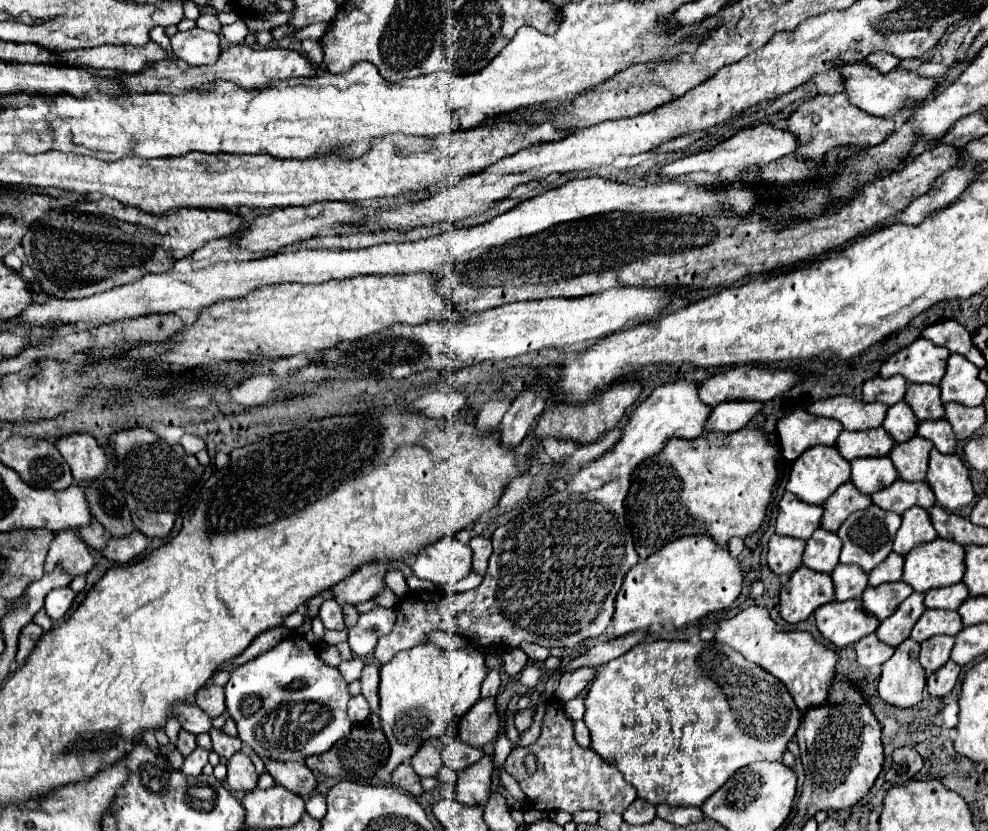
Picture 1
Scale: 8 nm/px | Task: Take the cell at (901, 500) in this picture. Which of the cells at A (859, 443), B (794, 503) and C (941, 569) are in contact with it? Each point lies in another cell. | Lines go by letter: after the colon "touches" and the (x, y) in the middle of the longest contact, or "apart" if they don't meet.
A: apart
B: apart
C: apart

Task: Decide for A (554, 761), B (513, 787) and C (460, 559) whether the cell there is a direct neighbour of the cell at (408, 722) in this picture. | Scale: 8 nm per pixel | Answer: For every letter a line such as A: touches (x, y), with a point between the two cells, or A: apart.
A: apart
B: apart
C: apart

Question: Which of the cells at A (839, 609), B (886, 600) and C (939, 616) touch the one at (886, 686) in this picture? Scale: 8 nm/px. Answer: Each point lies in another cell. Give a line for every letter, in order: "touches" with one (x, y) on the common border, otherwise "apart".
A: apart
B: apart
C: touches (914, 639)

